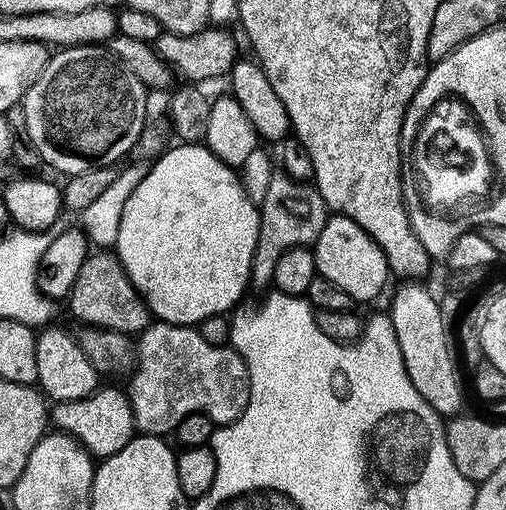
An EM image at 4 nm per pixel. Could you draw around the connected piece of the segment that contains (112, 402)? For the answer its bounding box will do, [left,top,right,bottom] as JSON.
[50,387,137,460]

